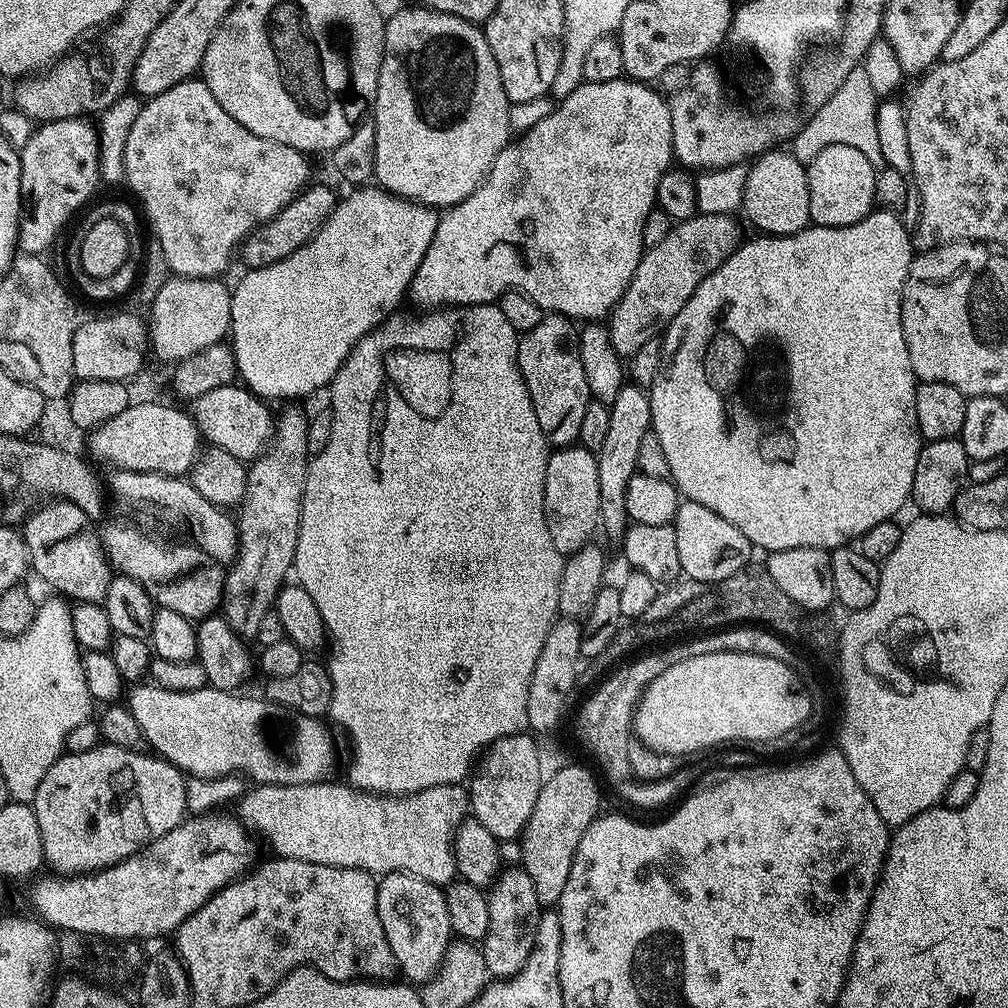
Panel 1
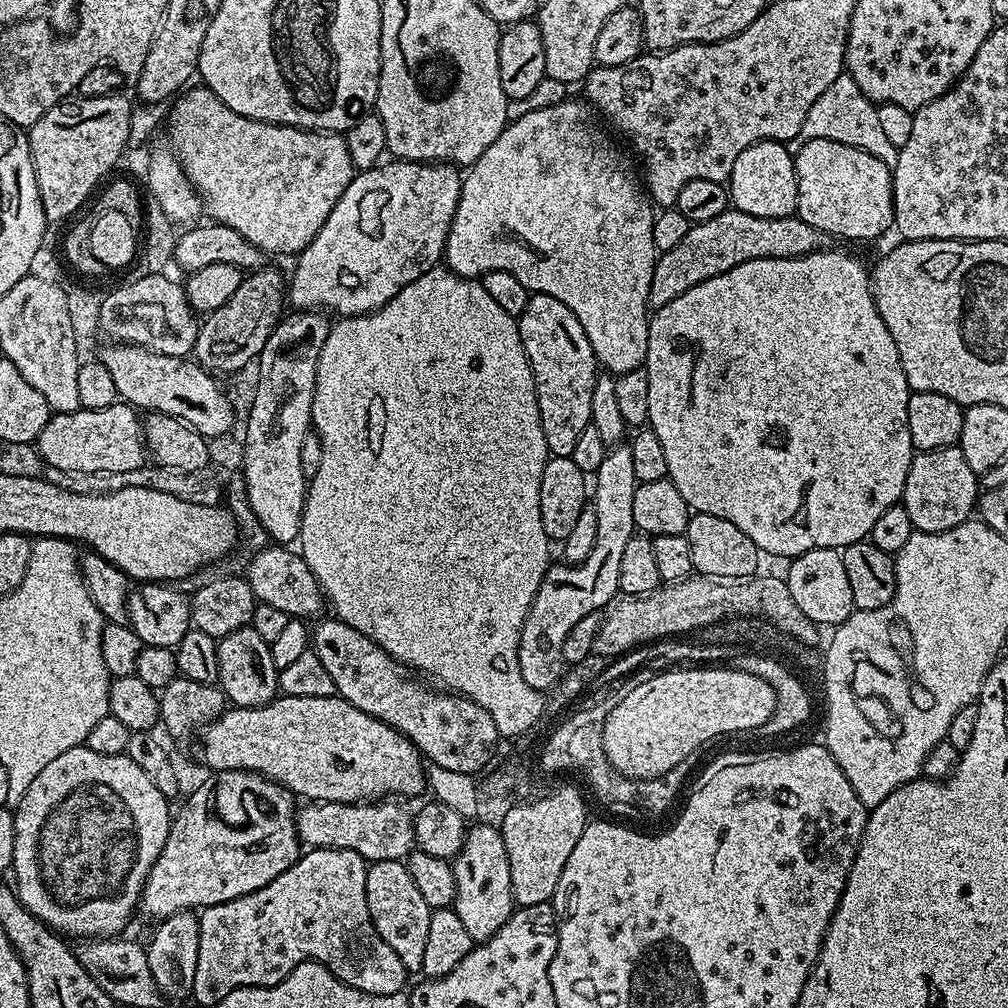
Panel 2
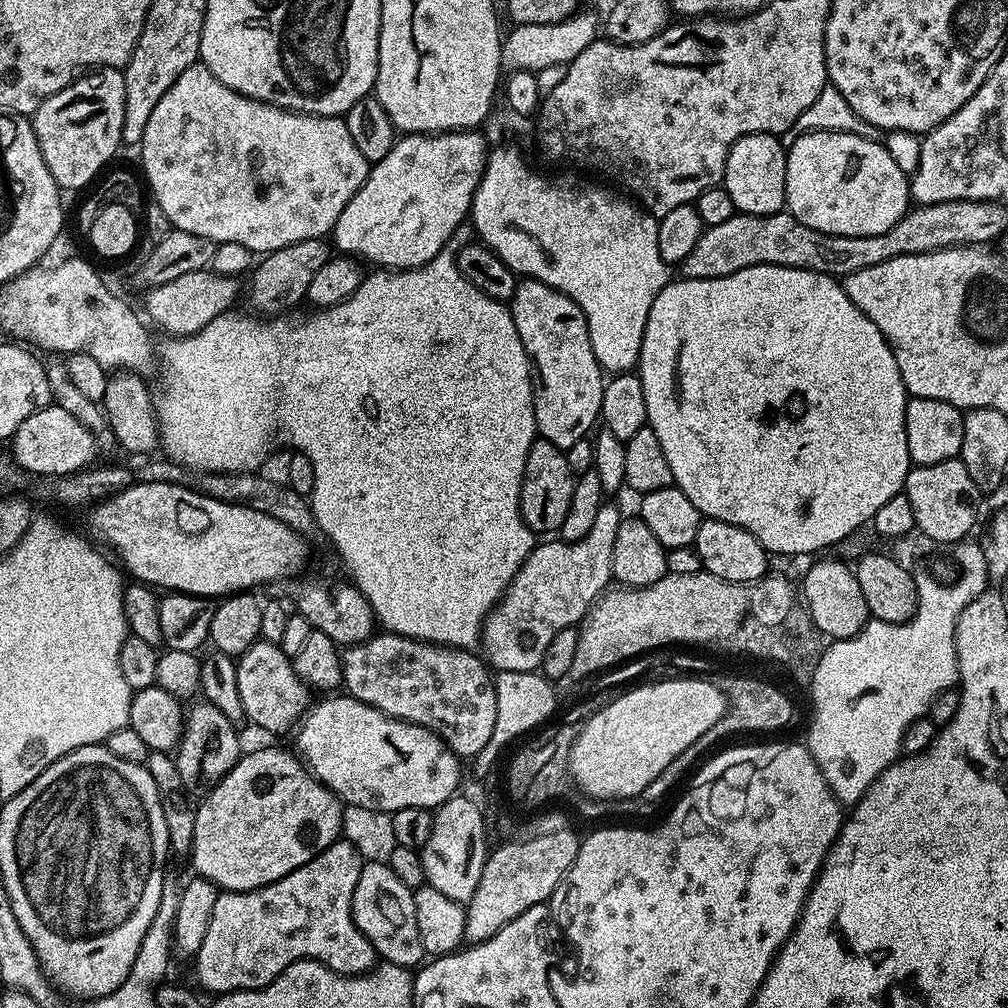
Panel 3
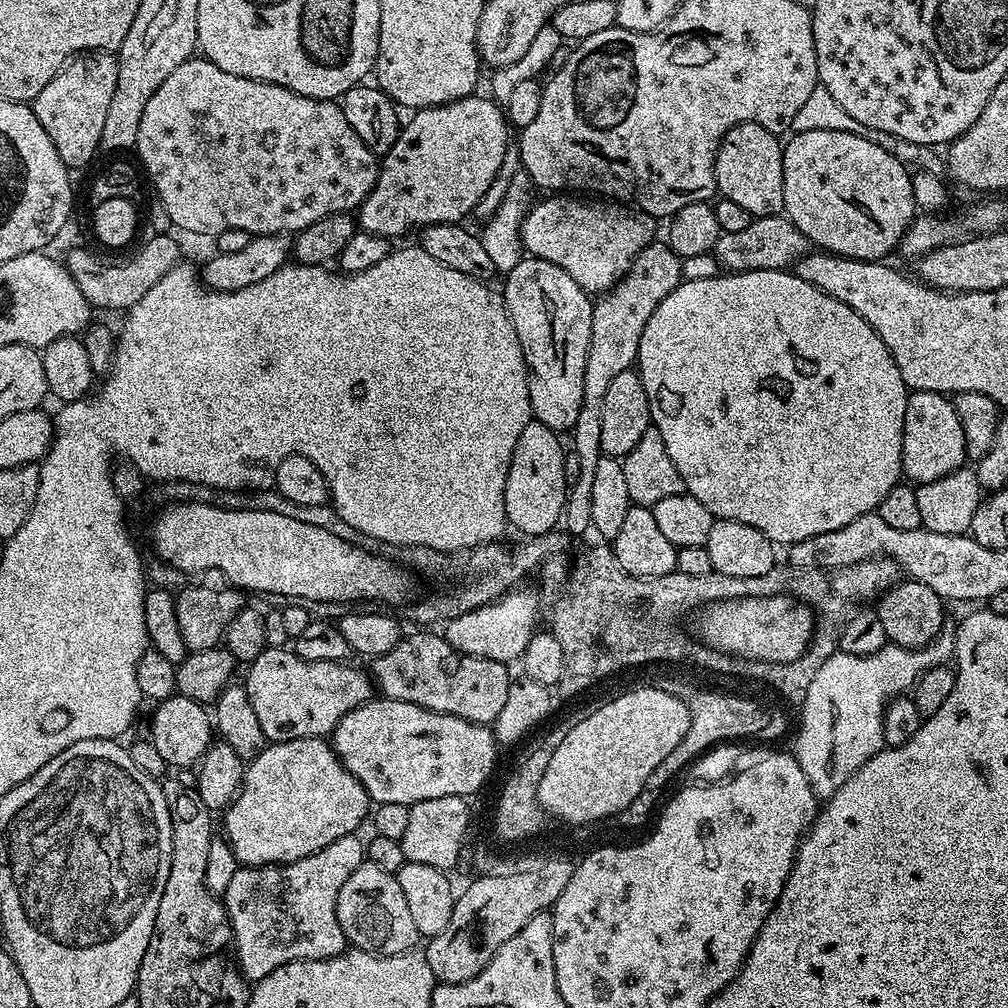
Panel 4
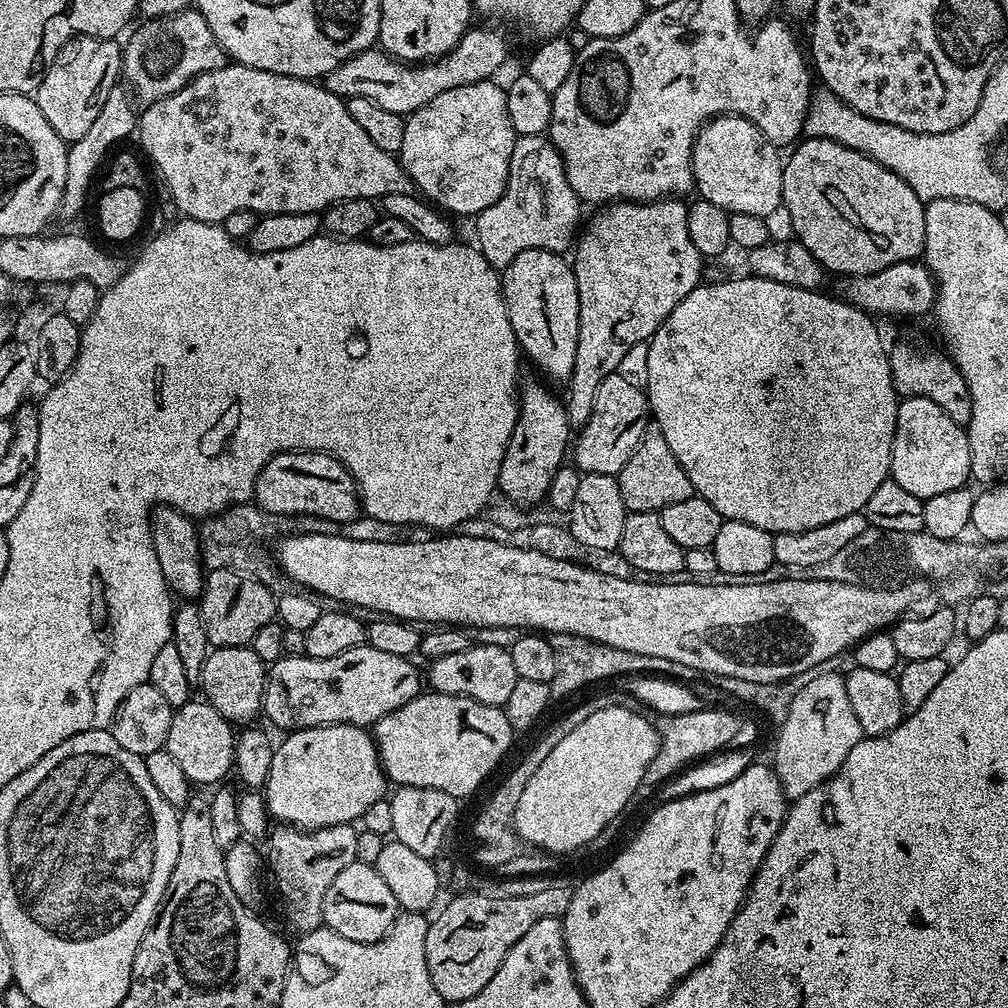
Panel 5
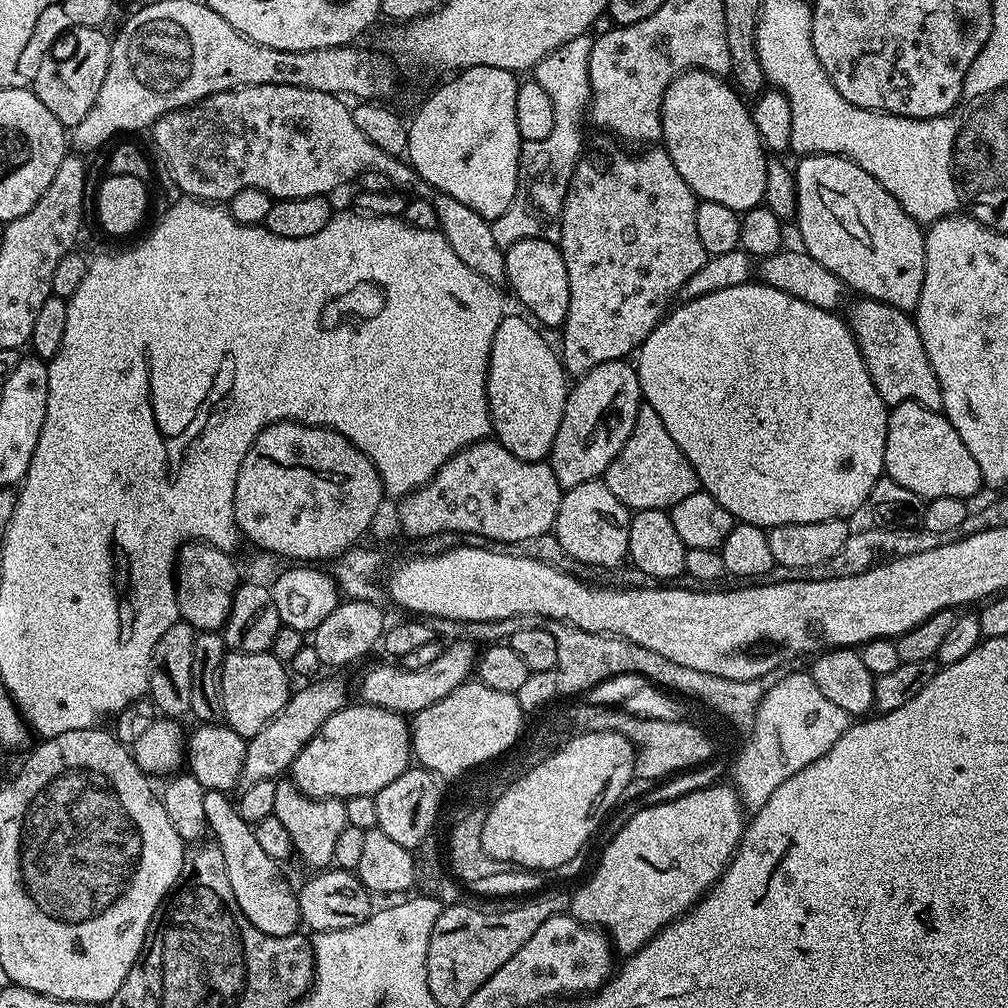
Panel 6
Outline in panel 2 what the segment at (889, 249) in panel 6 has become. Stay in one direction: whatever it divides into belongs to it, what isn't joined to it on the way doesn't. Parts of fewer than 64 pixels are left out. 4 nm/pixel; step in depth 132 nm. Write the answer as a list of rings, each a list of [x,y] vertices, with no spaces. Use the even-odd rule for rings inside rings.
[[[818,138],[817,140],[806,140],[799,145],[800,149],[795,149],[794,159],[796,162],[796,181],[798,182],[798,202],[796,203],[795,215],[800,217],[802,222],[806,222],[810,226],[818,226],[818,230],[822,230],[826,234],[830,234],[834,238],[840,236],[844,240],[872,240],[875,236],[883,234],[887,228],[893,227],[892,219],[892,168],[884,164],[878,158],[874,158],[874,154],[866,154],[866,150],[858,150],[854,146],[846,146],[842,142],[830,142],[826,138]]]

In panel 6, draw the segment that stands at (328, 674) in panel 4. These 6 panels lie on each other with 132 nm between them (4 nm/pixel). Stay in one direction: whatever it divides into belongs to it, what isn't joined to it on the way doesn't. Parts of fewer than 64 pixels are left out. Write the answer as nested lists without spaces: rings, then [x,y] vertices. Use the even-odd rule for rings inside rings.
[[[453,640],[451,643],[445,647],[444,652],[442,654],[438,654],[438,659],[435,662],[430,662],[430,666],[422,666],[422,670],[406,670],[405,668],[401,668],[392,662],[384,662],[388,664],[376,664],[373,668],[368,668],[364,672],[364,677],[360,680],[360,696],[359,699],[363,701],[365,704],[373,704],[374,706],[378,706],[379,708],[385,708],[386,710],[390,710],[391,712],[398,712],[401,714],[415,714],[421,712],[422,710],[426,710],[426,706],[434,706],[434,702],[438,702],[442,698],[446,698],[446,694],[450,694],[454,691],[455,688],[458,687],[459,684],[465,683],[473,675],[474,669],[476,667],[476,662],[478,659],[478,648],[475,643],[471,640]]]

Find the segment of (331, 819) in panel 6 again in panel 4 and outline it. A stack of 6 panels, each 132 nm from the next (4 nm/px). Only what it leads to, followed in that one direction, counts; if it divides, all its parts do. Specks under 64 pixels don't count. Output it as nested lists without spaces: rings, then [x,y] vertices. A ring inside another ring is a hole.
[[[353,834],[289,864],[237,867],[222,899],[232,927],[235,963],[249,982],[266,978],[278,966],[295,960],[329,960],[345,951],[338,922],[338,890],[366,860],[366,844]]]

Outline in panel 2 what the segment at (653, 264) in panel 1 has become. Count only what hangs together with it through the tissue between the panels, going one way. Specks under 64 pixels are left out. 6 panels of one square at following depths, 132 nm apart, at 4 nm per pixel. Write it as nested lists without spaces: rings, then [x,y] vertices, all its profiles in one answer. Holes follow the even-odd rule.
[[[729,207],[718,218],[710,218],[710,222],[692,224],[672,249],[657,255],[648,303],[653,309],[666,306],[666,302],[674,302],[678,294],[690,290],[690,286],[726,274],[734,266],[742,266],[742,262],[754,262],[754,258],[798,258],[831,249],[833,244],[834,237],[818,230],[818,226],[802,222],[795,214],[786,218],[754,218],[754,214]]]

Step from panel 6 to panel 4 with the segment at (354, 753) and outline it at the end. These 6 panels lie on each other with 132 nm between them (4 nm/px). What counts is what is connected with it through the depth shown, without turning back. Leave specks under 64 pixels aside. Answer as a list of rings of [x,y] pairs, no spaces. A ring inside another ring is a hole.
[[[315,736],[277,740],[269,743],[262,754],[247,761],[240,792],[232,799],[232,805],[223,809],[222,836],[241,865],[289,864],[330,846],[330,842],[338,842],[338,838],[353,835],[363,820],[365,823],[369,812],[370,801],[362,782],[358,782],[358,778],[346,770],[327,739]]]

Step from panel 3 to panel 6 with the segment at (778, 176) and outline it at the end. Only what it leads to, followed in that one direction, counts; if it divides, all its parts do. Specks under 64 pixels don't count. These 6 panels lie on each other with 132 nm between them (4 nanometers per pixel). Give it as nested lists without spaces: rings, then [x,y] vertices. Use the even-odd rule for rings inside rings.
[[[700,68],[683,72],[681,76],[674,78],[674,82],[670,82],[664,95],[660,111],[660,135],[664,151],[695,196],[700,200],[722,202],[722,206],[730,206],[730,210],[743,214],[764,204],[766,166],[770,156],[760,140],[760,131],[752,121],[749,105],[744,105],[740,100],[744,101],[741,93],[715,72],[703,72]]]

